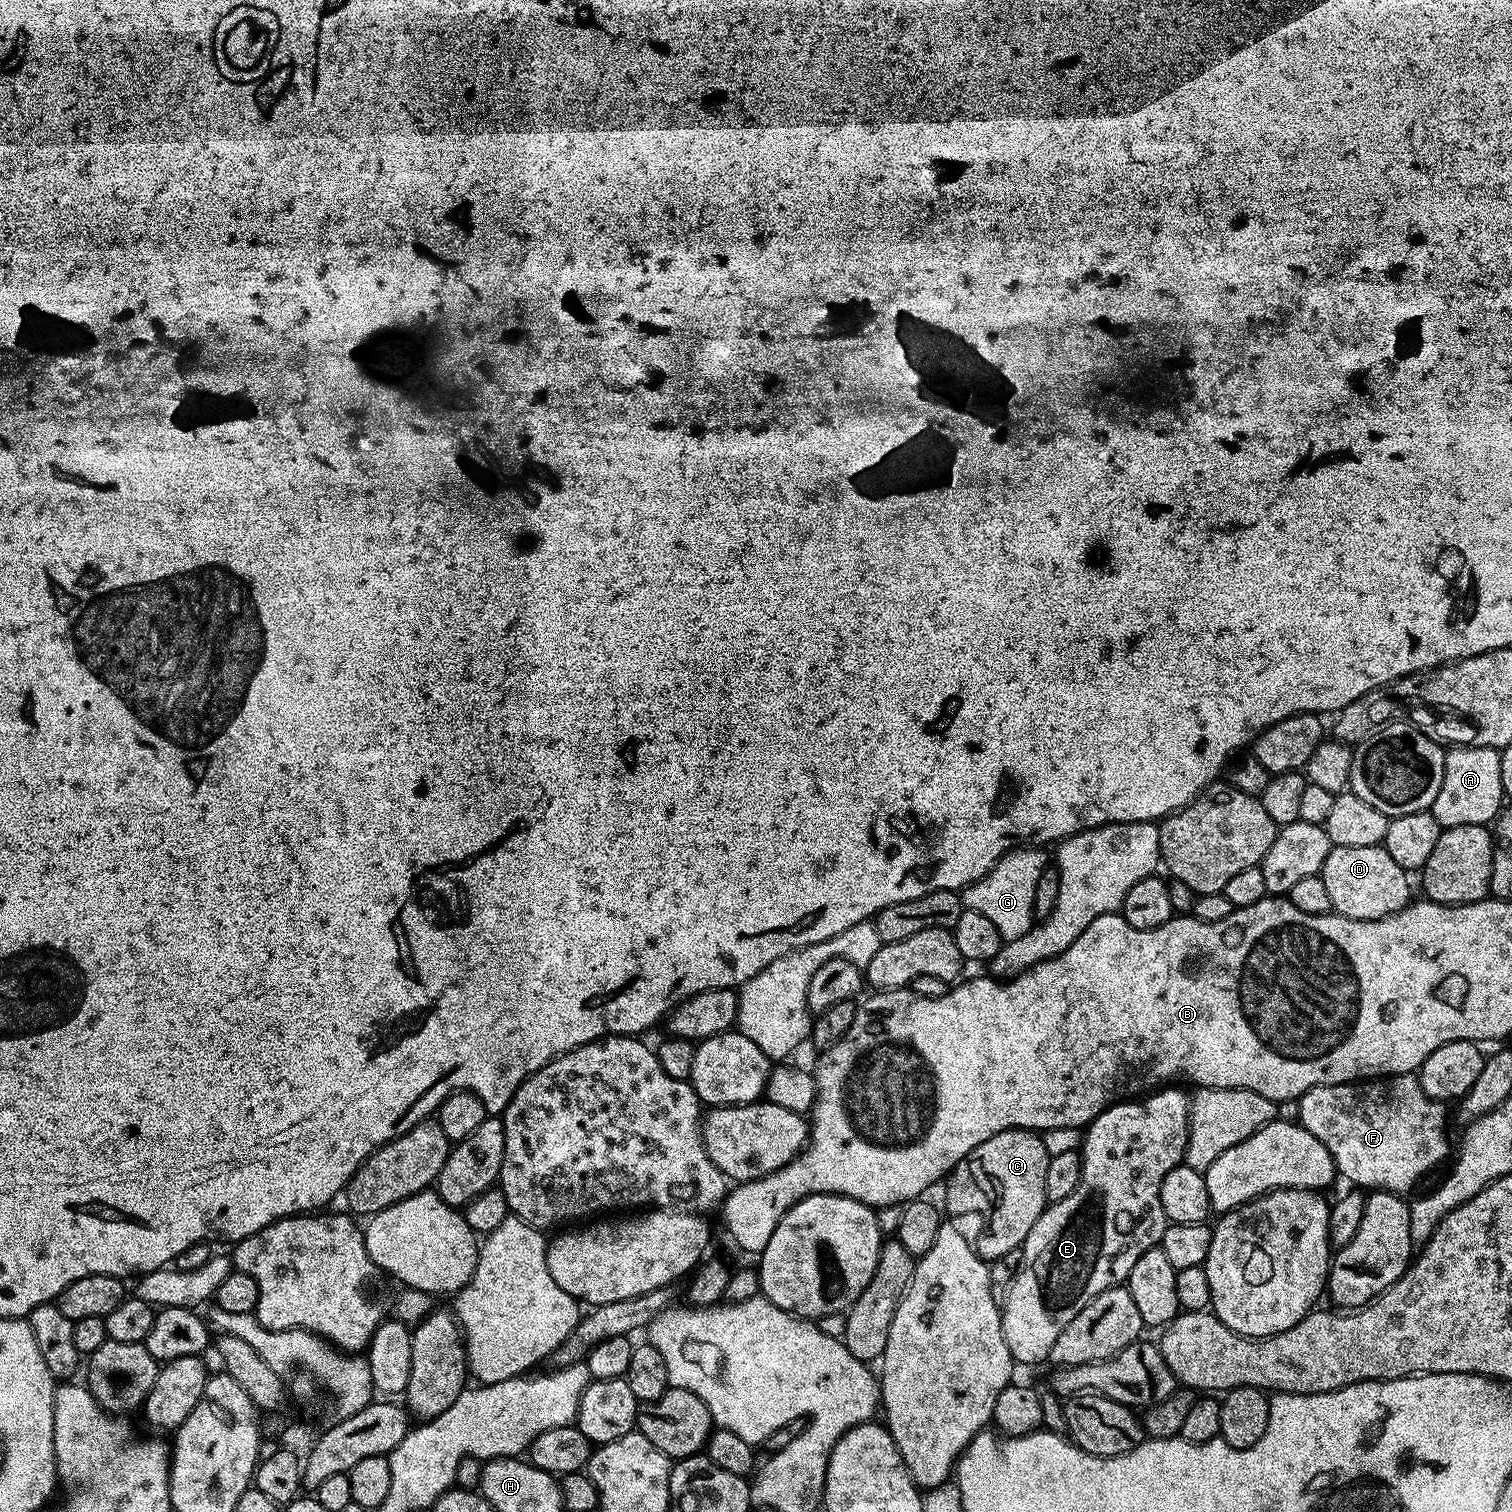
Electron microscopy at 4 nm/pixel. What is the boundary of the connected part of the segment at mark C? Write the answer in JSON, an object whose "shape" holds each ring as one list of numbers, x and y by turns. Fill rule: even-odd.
{"shape":[[1011,1128,1002,1130,986,1142,974,1146,966,1158,962,1158,947,1177,948,1189,944,1192,943,1207,972,1243,973,1250,985,1260,991,1262,1006,1254,1017,1251,1023,1245,1024,1239,1030,1234,1034,1222,1044,1213,1048,1204,1046,1198,1046,1166,1049,1154,1044,1145,1043,1135,1027,1128]]}

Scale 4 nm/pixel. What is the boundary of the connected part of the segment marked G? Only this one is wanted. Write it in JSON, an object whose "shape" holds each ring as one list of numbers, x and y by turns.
{"shape":[[1017,846,987,872,982,879,967,884,959,893,965,909,983,914,998,930,1001,941,1022,938,1034,927,1034,900,1043,871,1050,866,1050,856,1040,846]]}

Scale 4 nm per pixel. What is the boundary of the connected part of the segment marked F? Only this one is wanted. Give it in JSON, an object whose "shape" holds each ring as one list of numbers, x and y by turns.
{"shape":[[1415,1075,1389,1076,1376,1078,1371,1082,1353,1082,1351,1084,1319,1084,1306,1090,1299,1097,1299,1124,1330,1154,1336,1163,1337,1173,1349,1180,1349,1185,1360,1190,1379,1190,1408,1194,1408,1191,1427,1174,1436,1168,1448,1156,1448,1116,1444,1113,1445,1105,1430,1098,1422,1090]]}

